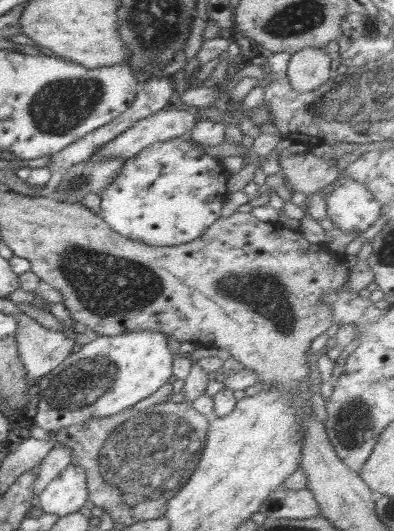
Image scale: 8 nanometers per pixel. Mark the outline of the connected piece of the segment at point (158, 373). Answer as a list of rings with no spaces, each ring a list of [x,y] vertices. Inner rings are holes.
[[[139,330],[120,336],[99,336],[93,342],[85,344],[79,352],[72,352],[57,368],[49,374],[41,376],[34,382],[34,391],[38,394],[38,411],[35,424],[43,430],[57,430],[81,422],[89,418],[108,417],[135,406],[145,400],[153,392],[157,392],[172,375],[174,355],[170,351],[167,337],[155,330]]]

